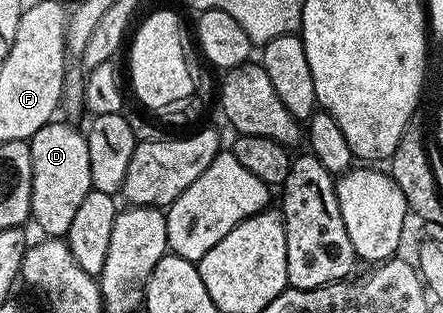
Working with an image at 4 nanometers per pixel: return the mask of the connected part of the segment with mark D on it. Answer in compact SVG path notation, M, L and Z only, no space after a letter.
M53 119L41 127L28 141L32 160L31 220L49 238L67 238L70 223L82 199L92 189L90 179L90 147L87 136L67 120Z

